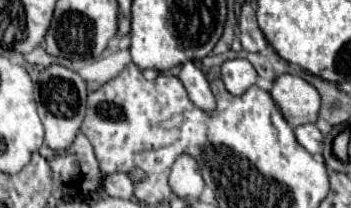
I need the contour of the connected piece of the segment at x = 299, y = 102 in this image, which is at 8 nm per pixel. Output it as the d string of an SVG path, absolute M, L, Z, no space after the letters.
M282 74L272 82L270 96L282 112L284 120L296 128L314 122L320 110L320 94L302 76Z

